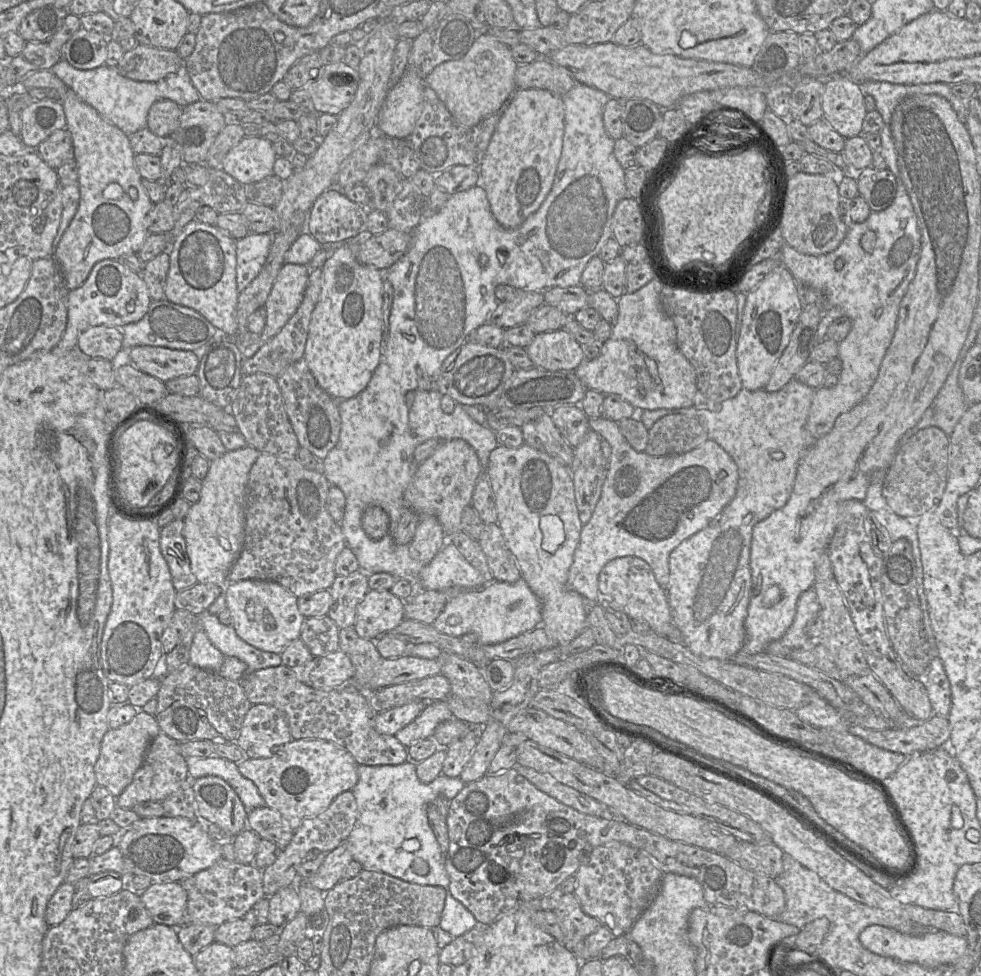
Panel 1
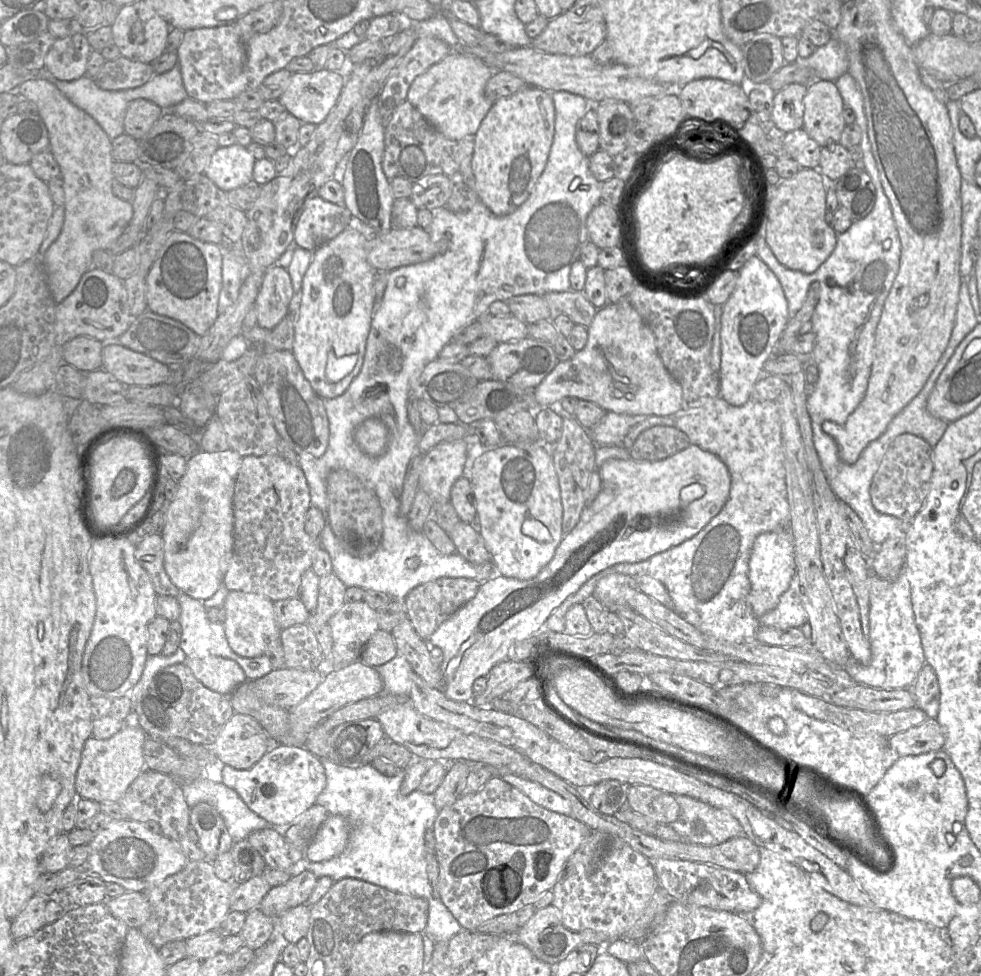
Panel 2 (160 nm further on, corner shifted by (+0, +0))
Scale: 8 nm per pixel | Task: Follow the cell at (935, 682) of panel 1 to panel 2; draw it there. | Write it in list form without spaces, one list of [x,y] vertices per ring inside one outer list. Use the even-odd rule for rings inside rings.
[[[925,664],[920,671],[918,677],[911,687],[902,688],[902,689],[911,689],[916,699],[916,706],[921,708],[927,717],[936,718],[939,713],[940,708],[940,687],[937,675],[934,669],[929,665]]]

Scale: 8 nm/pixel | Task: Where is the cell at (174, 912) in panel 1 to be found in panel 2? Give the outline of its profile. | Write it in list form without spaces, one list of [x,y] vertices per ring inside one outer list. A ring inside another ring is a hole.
[[[126,891],[123,895],[105,901],[111,914],[129,928],[141,926],[150,915],[146,892]]]

